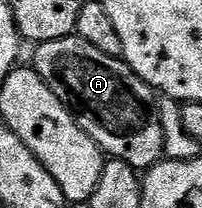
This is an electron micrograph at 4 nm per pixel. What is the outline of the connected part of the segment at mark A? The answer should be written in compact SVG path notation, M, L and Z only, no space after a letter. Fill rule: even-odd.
M78 36L41 42L34 50L35 73L39 74L43 83L63 101L63 105L75 117L76 124L99 145L104 155L128 162L134 170L140 172L146 172L159 163L164 152L157 92L149 83L141 80L141 76L137 76L122 58L105 56L105 52L93 48L89 40Z

